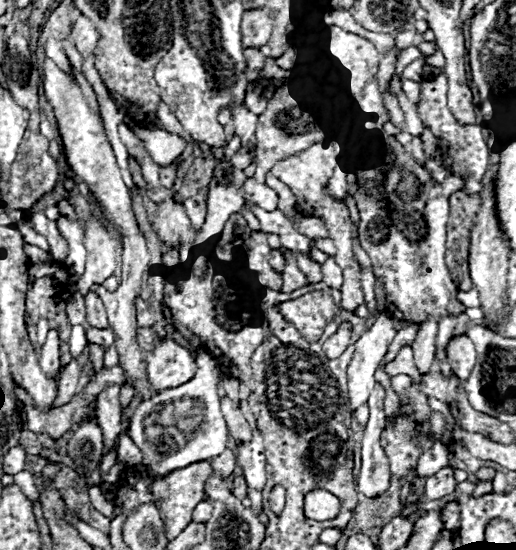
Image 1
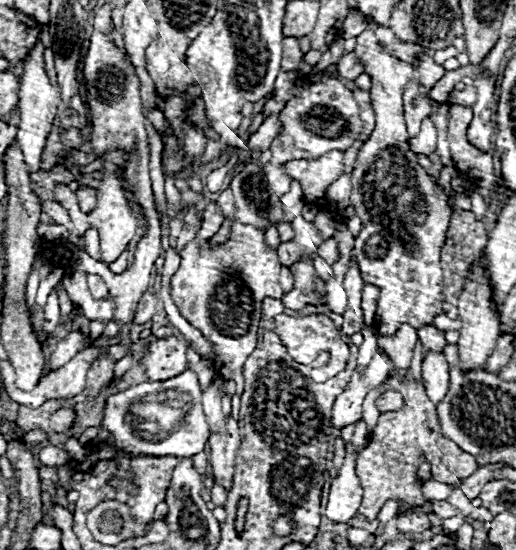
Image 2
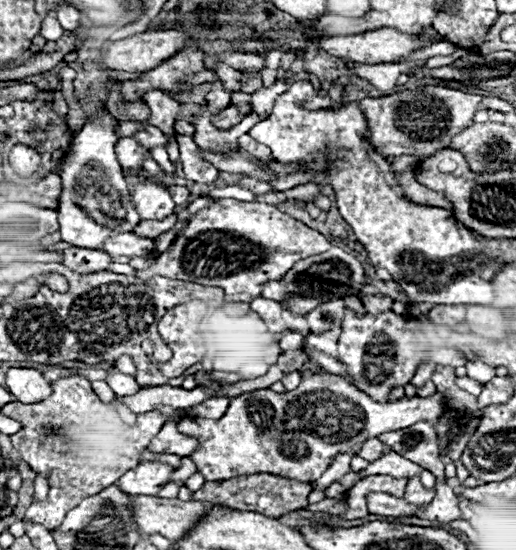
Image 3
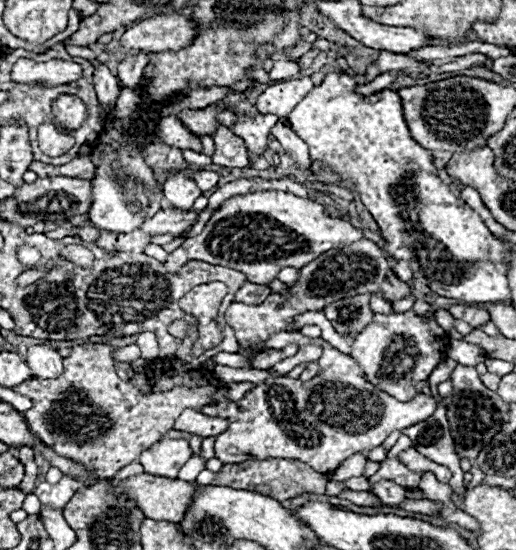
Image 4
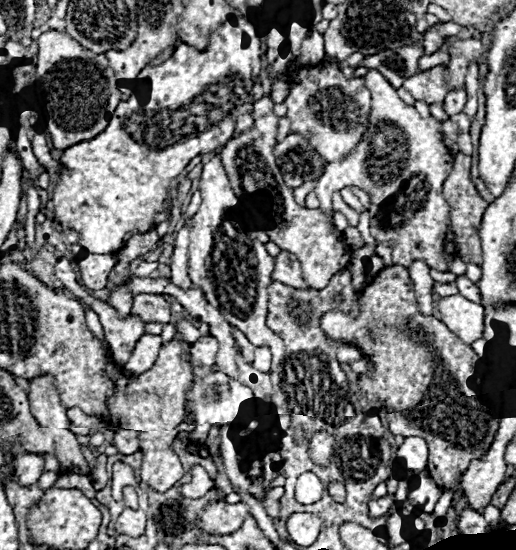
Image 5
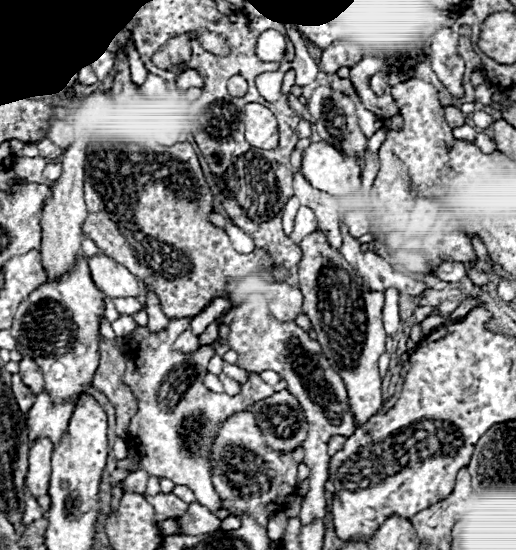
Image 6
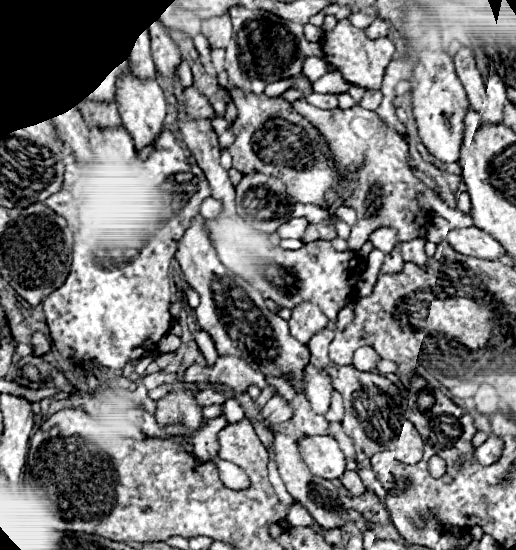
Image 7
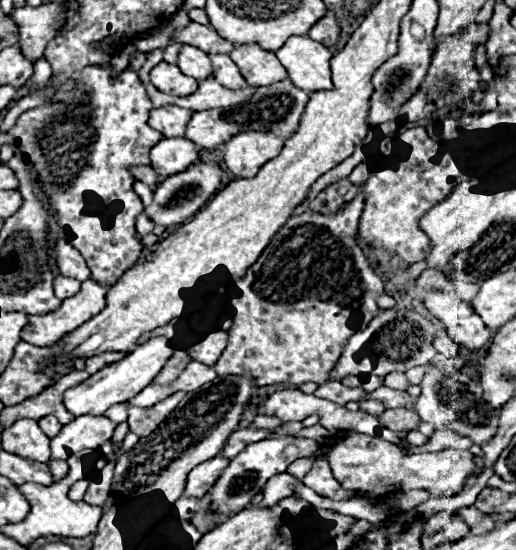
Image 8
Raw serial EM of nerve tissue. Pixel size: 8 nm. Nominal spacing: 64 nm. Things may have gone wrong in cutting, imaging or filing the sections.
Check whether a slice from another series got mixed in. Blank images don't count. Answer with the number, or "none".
8

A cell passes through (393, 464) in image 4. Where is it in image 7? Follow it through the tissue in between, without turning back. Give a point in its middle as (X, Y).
(331, 81)

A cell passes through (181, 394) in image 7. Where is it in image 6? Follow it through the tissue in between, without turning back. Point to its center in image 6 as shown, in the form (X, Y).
(443, 242)

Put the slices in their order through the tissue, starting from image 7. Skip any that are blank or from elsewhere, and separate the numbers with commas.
7, 6, 5, 4, 3, 2, 1

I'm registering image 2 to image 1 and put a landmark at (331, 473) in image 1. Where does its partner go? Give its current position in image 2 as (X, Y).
(300, 493)

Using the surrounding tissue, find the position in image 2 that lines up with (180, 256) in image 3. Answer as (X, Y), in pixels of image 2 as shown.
(228, 336)

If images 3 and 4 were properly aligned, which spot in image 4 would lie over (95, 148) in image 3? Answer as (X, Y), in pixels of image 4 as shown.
(126, 128)

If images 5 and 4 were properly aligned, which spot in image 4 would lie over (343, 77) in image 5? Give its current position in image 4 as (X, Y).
(426, 379)

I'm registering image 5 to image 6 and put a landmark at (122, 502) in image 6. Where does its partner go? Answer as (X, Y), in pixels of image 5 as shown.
(466, 88)

